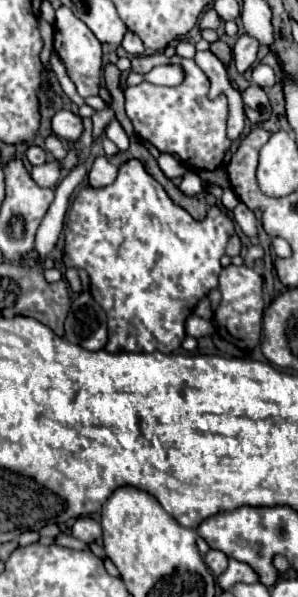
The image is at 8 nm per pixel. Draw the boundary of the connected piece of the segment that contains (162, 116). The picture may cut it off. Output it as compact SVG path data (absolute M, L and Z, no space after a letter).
M162 52L150 54L144 58L132 60L132 72L146 74L154 66L178 64L184 68L184 82L178 86L154 86L150 82L142 82L126 88L126 114L134 124L134 130L154 144L160 152L176 154L182 162L190 164L194 170L216 170L224 154L230 150L232 140L226 134L226 118L228 118L228 100L226 96L218 96L214 100L208 98L208 78L196 66L194 60L188 58L166 58Z

